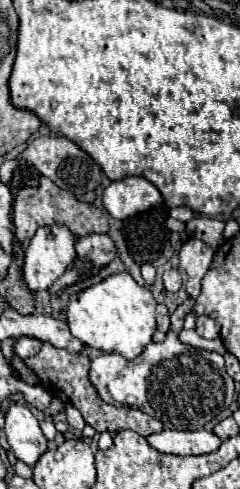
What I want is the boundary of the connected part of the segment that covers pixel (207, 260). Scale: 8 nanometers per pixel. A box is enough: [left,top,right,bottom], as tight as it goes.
[179,238,215,298]

